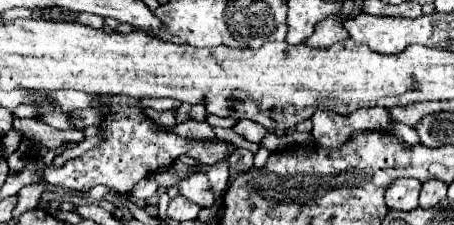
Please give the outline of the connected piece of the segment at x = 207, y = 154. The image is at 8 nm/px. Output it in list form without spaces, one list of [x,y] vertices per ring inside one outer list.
[[[107,96],[97,108],[113,106],[113,112],[101,122],[105,126],[103,132],[103,142],[85,154],[81,154],[75,160],[65,162],[61,168],[49,166],[45,170],[45,180],[69,190],[89,190],[97,184],[103,184],[119,194],[129,194],[133,186],[143,180],[145,176],[157,172],[159,168],[169,168],[181,154],[197,158],[205,164],[215,164],[217,160],[229,156],[233,152],[231,144],[225,142],[199,142],[199,140],[187,140],[183,136],[163,132],[159,124],[149,120],[139,106],[139,100],[131,96]]]

